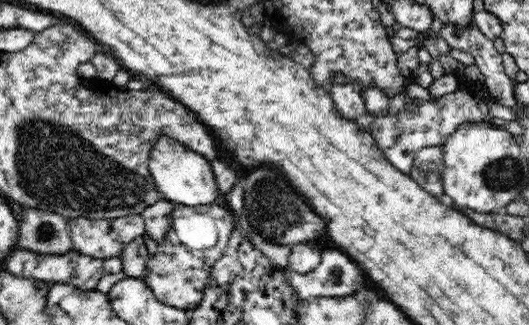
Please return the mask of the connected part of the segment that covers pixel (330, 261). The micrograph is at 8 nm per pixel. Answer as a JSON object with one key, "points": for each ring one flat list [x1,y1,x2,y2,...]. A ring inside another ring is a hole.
{"points":[[323,249,320,263,306,275,289,272,298,296,336,297,352,295,362,287,362,269,348,255,336,249]]}

